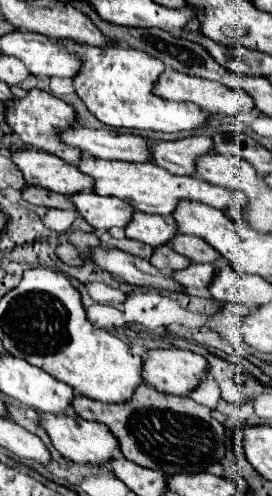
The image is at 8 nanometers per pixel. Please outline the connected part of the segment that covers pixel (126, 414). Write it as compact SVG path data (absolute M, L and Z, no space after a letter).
M141 383L133 397L125 403L101 403L83 395L71 401L75 413L87 421L99 421L117 437L121 453L153 471L169 473L201 473L207 465L217 463L225 455L225 429L211 417L211 409L191 401L189 397L167 395Z

